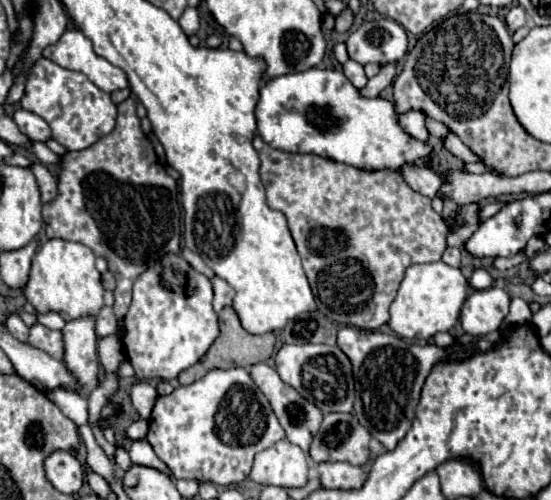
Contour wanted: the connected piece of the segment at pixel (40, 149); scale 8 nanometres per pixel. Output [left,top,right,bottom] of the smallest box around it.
[32,142,62,166]

